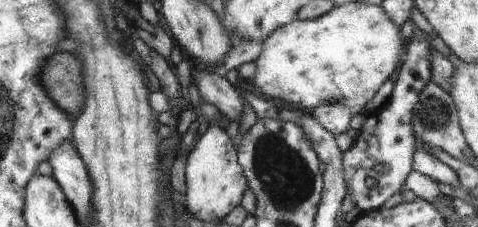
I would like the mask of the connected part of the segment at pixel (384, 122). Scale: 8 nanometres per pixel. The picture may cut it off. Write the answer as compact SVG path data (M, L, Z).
M411 37L405 64L387 107L369 114L352 147L343 153L344 179L361 211L380 209L393 194L403 190L407 176L414 169L412 160L417 146L412 123L414 106L421 91L432 82L432 48L425 38Z

